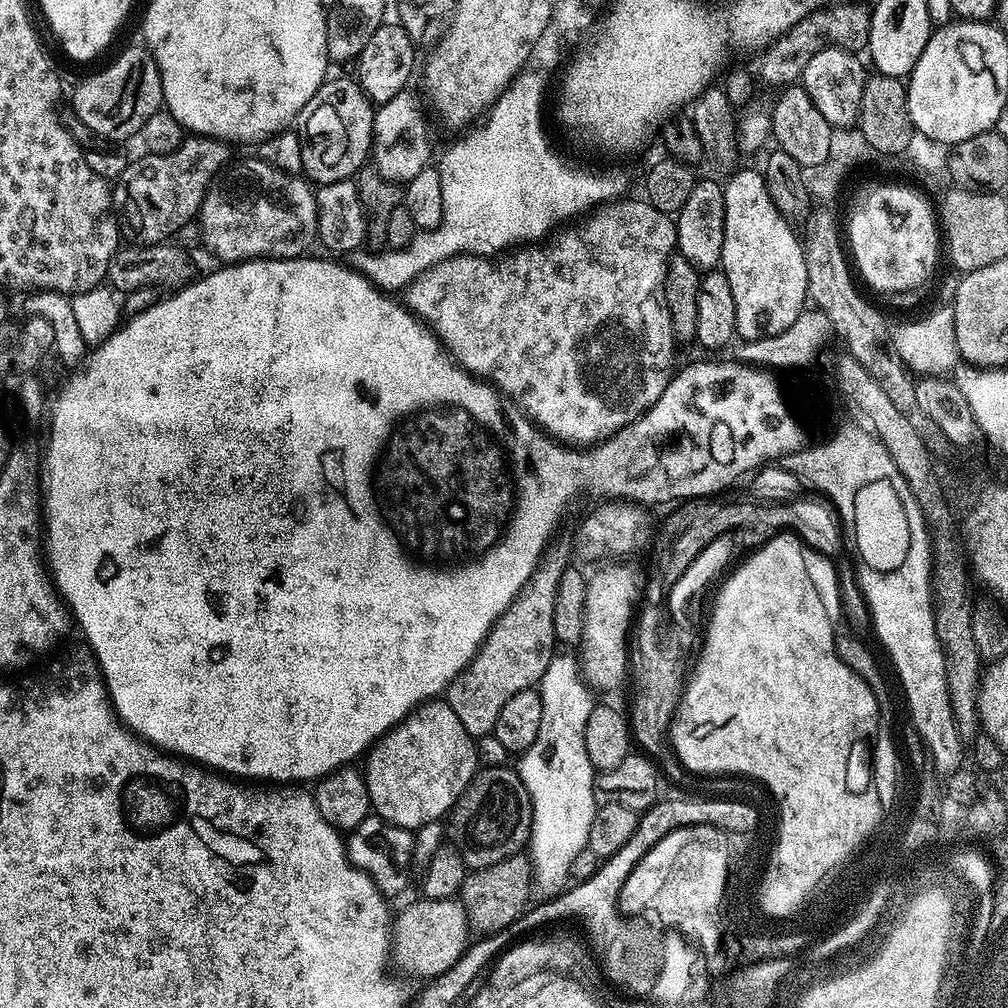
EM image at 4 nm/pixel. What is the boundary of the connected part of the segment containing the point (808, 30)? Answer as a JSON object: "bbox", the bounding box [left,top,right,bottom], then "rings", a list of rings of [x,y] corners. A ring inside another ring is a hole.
{"bbox":[760,4,871,81],"rings":[[[836,4],[833,8],[821,6],[806,18],[798,20],[786,35],[773,39],[770,47],[763,53],[764,65],[760,72],[768,80],[799,81],[806,62],[810,62],[810,58],[814,58],[814,54],[824,48],[863,49],[868,43],[871,21],[869,9],[864,9],[860,4]]]}

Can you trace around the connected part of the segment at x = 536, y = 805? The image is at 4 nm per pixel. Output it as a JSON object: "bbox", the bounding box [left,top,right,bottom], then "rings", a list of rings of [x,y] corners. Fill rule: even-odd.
{"bbox":[518,654,597,894],"rings":[[[561,654],[552,657],[538,683],[542,698],[542,726],[538,726],[538,738],[519,757],[518,771],[520,780],[526,786],[532,803],[532,835],[530,837],[530,863],[534,873],[535,887],[540,887],[544,894],[556,894],[564,883],[569,883],[574,858],[583,848],[588,847],[590,822],[594,822],[597,810],[594,798],[594,769],[590,754],[586,754],[586,718],[594,707],[593,693],[578,677],[575,661]]]}

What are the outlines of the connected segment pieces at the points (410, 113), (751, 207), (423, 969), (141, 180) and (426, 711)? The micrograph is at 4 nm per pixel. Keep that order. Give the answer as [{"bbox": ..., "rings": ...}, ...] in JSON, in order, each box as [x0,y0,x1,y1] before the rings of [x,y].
[{"bbox":[370,91,432,184],"rings":[[[407,91],[394,96],[390,102],[379,105],[372,118],[372,148],[370,164],[377,176],[392,183],[405,184],[418,170],[429,167],[432,148],[420,116],[420,108]]]},{"bbox":[720,167,808,341],"rings":[[[741,167],[731,173],[723,185],[726,202],[726,226],[722,242],[720,268],[730,282],[734,294],[736,311],[736,336],[741,341],[762,339],[764,336],[778,335],[786,330],[798,316],[805,311],[808,294],[808,267],[804,261],[804,246],[796,240],[794,228],[779,213],[775,203],[767,192],[767,182],[763,171]]]},{"bbox":[390,898,470,982],"rings":[[[419,898],[413,904],[408,904],[400,913],[395,913],[390,924],[390,960],[397,964],[408,976],[421,976],[428,982],[450,970],[470,944],[470,929],[464,908],[455,900],[430,900]]]},{"bbox":[112,135,229,246],"rings":[[[189,135],[173,153],[141,154],[136,161],[125,163],[122,174],[112,188],[112,208],[118,217],[120,231],[133,245],[147,246],[167,241],[180,226],[197,219],[200,202],[208,182],[229,163],[229,145],[223,140],[211,140],[209,136]]]},{"bbox":[362,698,478,830],"rings":[[[440,698],[426,699],[416,704],[395,728],[389,729],[368,749],[367,760],[368,765],[362,768],[362,775],[368,787],[371,811],[395,828],[409,830],[443,821],[478,771],[476,740],[466,726],[458,722],[454,710],[450,710],[450,706]]]}]

